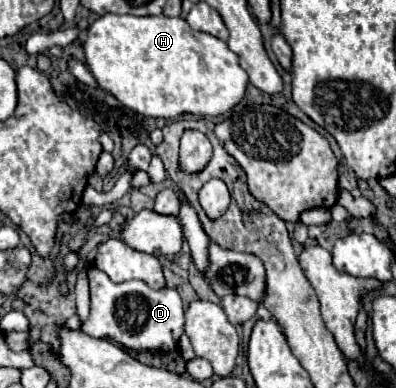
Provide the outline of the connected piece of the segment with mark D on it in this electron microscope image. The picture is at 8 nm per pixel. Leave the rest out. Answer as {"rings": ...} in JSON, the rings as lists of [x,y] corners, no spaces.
{"rings":[[[92,262],[86,264],[90,284],[90,318],[82,324],[82,330],[92,338],[108,338],[120,342],[128,350],[172,350],[178,338],[184,334],[184,312],[176,290],[162,288],[152,290],[146,282],[112,282],[102,270],[96,270]]]}

